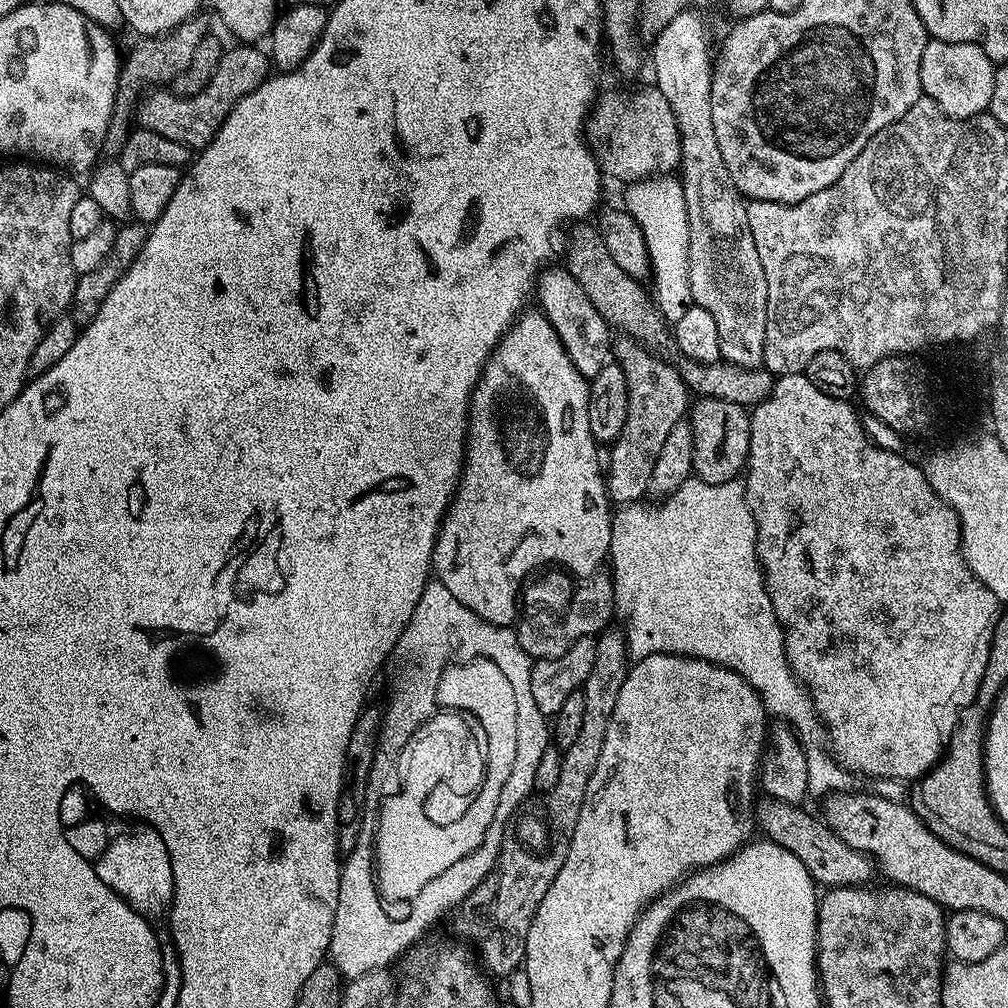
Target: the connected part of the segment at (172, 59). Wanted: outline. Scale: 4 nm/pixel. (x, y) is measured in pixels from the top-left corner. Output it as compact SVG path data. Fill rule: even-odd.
M197 14L189 20L183 20L174 30L135 41L137 44L129 50L128 56L126 52L120 65L120 79L116 82L116 107L112 109L112 118L107 121L106 131L102 136L108 154L119 154L122 150L129 132L134 127L134 113L141 97L157 86L171 85L172 80L178 78L182 70L186 70L198 42L202 42L202 38L209 35L209 32L207 18L204 14Z

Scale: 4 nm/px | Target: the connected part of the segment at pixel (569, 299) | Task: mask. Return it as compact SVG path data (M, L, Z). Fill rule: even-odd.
M545 267L541 271L534 289L535 299L540 299L539 311L554 326L558 338L562 342L572 365L586 378L591 378L602 370L602 366L613 363L614 360L614 332L602 314L594 310L594 302L586 298L582 286L574 282L567 267L560 268Z

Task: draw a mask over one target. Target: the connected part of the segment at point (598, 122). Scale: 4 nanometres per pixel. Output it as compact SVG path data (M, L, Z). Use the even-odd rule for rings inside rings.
M654 86L640 88L629 96L624 92L603 93L588 114L586 139L605 177L635 182L675 173L680 166L680 127L666 94Z

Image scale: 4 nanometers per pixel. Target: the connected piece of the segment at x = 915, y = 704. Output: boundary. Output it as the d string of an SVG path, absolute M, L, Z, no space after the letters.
M804 372L779 377L771 394L750 412L750 450L746 475L742 480L744 497L750 506L750 514L754 514L756 553L774 614L784 632L788 664L812 696L837 764L844 765L849 773L861 772L876 780L916 782L940 761L960 721L960 711L978 694L982 674L986 674L992 632L1002 611L1002 601L990 594L988 587L968 568L968 563L964 561L964 548L960 544L958 514L932 489L924 477L923 467L919 463L911 464L907 455L874 446L864 432L861 417L856 417L852 406L849 401L822 394L822 390L818 390L818 386L814 386Z

